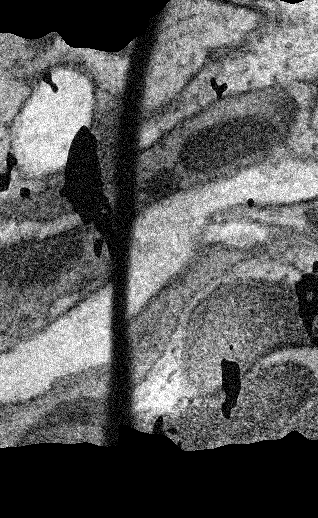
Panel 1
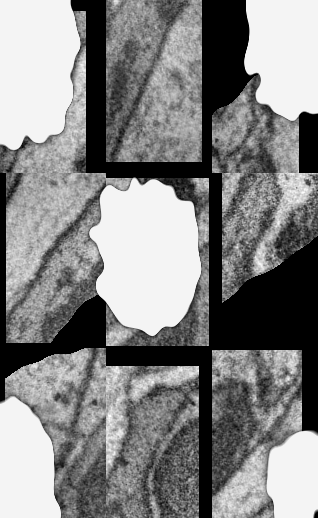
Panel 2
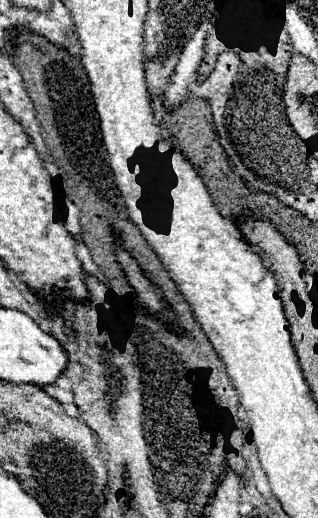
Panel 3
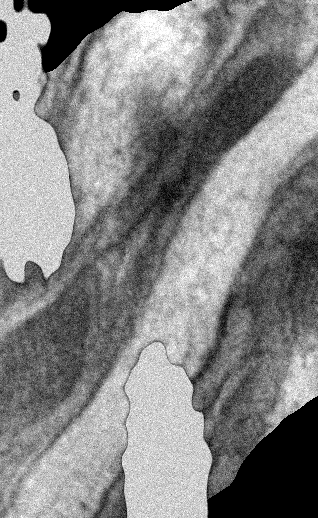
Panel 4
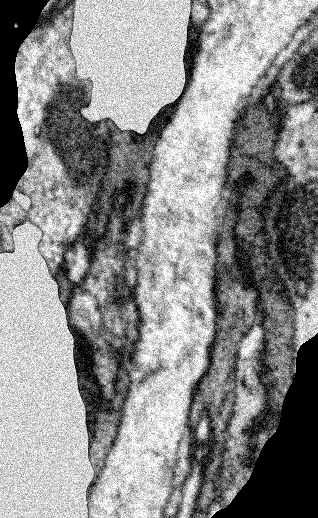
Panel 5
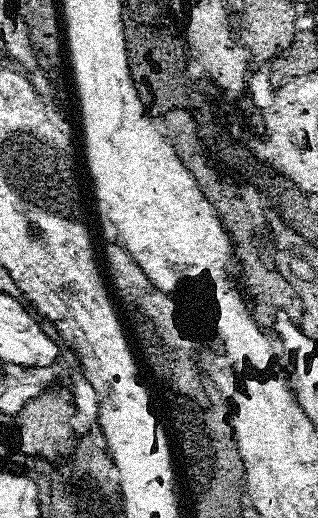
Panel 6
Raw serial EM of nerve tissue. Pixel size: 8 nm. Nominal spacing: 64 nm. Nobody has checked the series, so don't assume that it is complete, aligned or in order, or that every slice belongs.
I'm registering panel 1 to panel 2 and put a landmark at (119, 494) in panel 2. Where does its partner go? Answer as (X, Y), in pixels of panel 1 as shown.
(165, 309)

